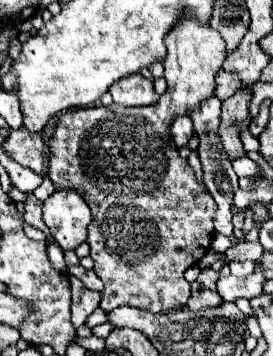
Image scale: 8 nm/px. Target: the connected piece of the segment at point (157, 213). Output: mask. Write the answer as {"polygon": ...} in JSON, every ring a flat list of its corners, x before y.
{"polygon":[[180,21,180,25,168,33,166,49,164,77,168,81,168,89,156,105,124,107,112,103,108,107,74,109,60,115,50,139,48,177,56,189,78,191,92,209,88,245,90,257,94,259,94,273,104,283,100,301,104,311,124,305,146,309,150,313,184,309,190,293,190,283,184,279,184,271,206,255,214,235,214,213,218,205,196,181,188,161,178,155,176,145,172,145,170,127,176,117,190,115,204,99,214,95,216,75,226,57,224,39,214,29,196,25,196,21]]}

